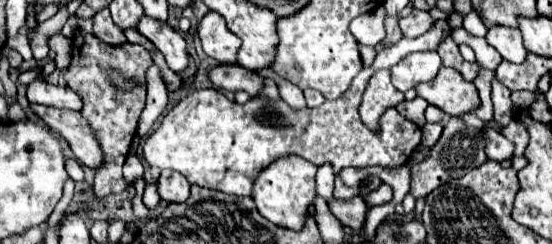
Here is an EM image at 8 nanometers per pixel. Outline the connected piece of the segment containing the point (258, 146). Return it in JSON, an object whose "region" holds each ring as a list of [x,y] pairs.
{"region":[[[437,20],[435,30],[417,38],[401,38],[397,44],[381,50],[369,68],[363,68],[351,82],[351,88],[337,100],[327,100],[319,108],[295,110],[283,100],[269,102],[263,96],[251,98],[247,104],[231,102],[215,88],[193,90],[181,104],[177,104],[161,122],[161,126],[145,140],[143,158],[149,166],[171,168],[189,178],[191,184],[219,190],[233,196],[251,196],[257,174],[285,156],[301,156],[315,166],[331,164],[335,174],[333,196],[337,200],[351,200],[361,196],[361,188],[349,188],[339,178],[343,168],[381,166],[395,168],[409,162],[411,154],[421,142],[421,128],[403,118],[395,108],[389,108],[381,118],[381,132],[373,134],[359,116],[361,96],[369,78],[381,70],[391,68],[401,58],[417,50],[437,50],[439,42],[449,34],[445,20]]]}

